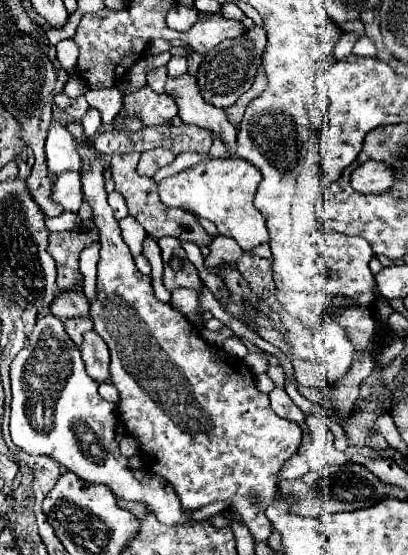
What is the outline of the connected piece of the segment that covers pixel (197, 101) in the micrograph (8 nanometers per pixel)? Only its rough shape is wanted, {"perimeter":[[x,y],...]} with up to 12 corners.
{"perimeter":[[193,74],[167,76],[165,94],[185,124],[213,130],[235,144],[237,128],[207,104]]}

